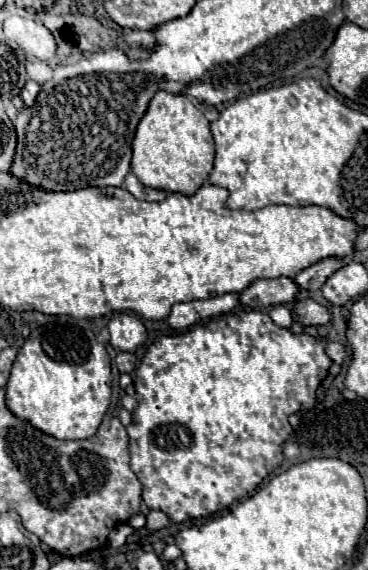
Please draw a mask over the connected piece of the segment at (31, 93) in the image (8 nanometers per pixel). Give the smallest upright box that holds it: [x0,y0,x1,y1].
[21,80,41,106]

